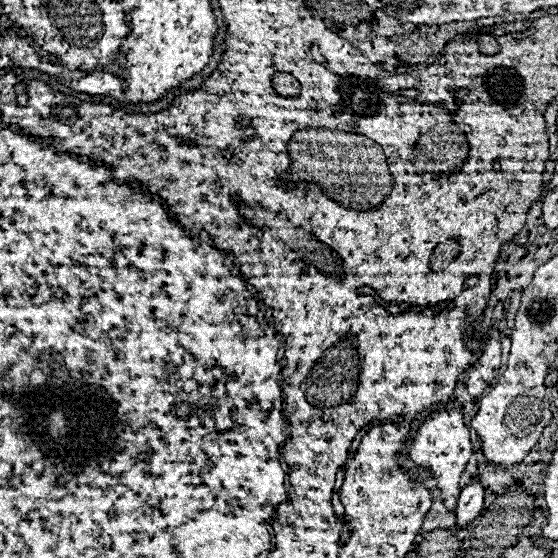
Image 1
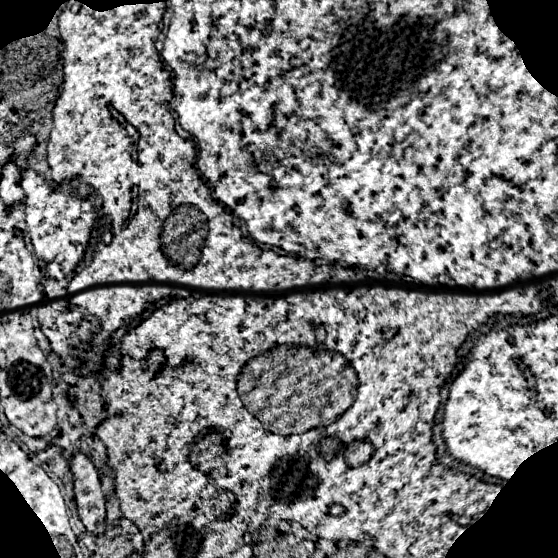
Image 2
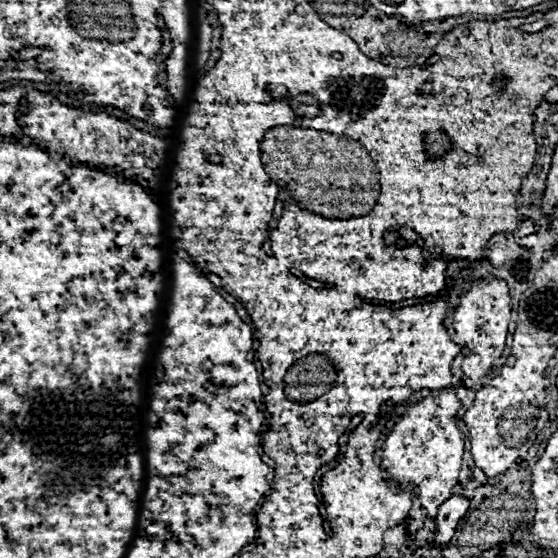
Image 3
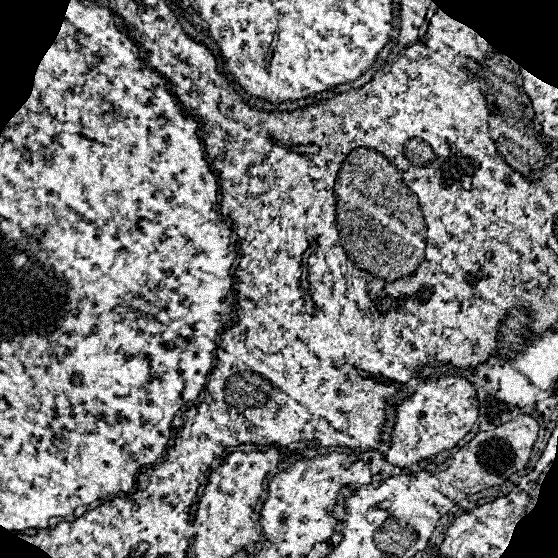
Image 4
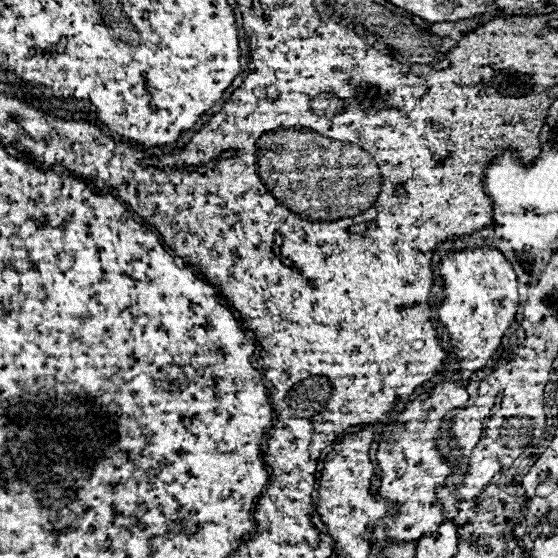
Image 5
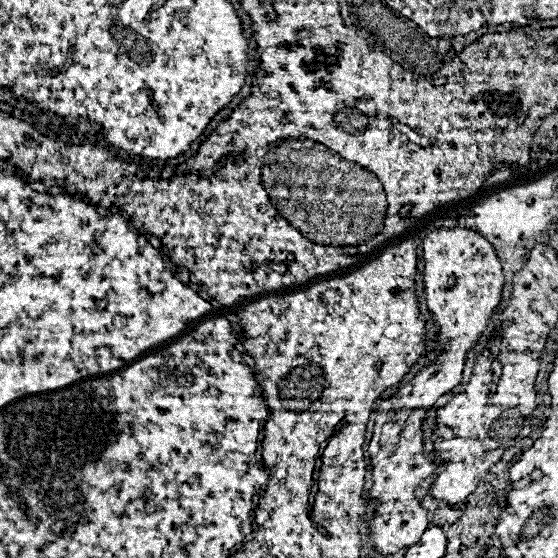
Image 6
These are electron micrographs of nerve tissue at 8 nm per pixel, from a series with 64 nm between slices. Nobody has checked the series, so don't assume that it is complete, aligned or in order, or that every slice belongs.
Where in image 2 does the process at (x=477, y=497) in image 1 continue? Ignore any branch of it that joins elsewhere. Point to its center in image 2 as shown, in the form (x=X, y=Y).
(x=8, y=189)

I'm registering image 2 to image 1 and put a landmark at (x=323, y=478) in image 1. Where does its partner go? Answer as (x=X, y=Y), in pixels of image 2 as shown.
(x=148, y=150)

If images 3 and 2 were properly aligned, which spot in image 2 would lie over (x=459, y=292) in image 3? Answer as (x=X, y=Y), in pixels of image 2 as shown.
(x=109, y=349)

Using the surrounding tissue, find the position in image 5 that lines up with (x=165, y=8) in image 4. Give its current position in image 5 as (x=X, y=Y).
(x=36, y=103)

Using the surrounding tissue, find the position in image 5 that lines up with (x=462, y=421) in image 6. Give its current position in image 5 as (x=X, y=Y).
(x=468, y=431)

